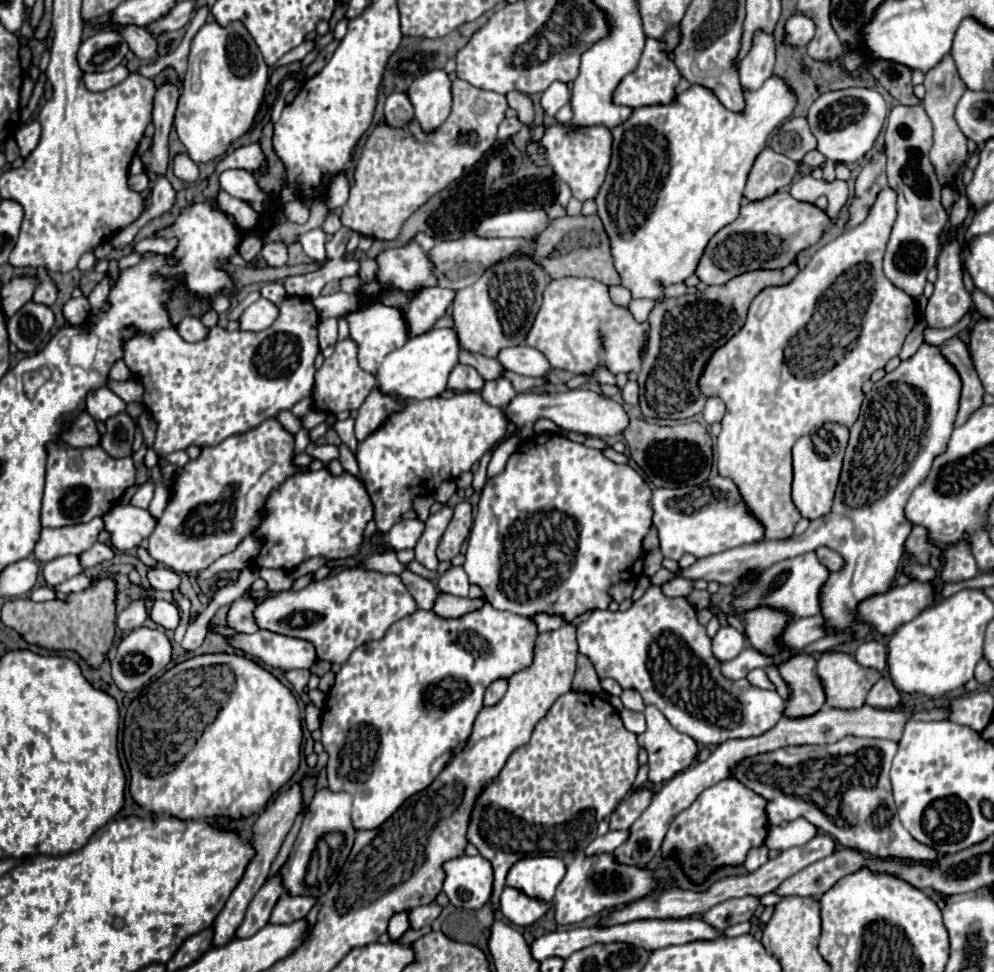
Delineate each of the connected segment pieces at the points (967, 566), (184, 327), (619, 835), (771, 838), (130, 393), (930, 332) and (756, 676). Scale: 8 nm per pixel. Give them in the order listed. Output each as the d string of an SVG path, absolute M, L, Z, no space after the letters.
M964 534L962 540L958 540L956 544L946 546L942 552L942 558L944 558L944 564L940 570L940 580L944 584L972 580L978 576L978 566L972 556L968 534Z
M186 316L180 326L178 326L178 332L180 336L186 340L186 342L198 342L202 338L206 338L208 334L208 328L194 316Z
M616 830L616 832L608 832L606 836L598 836L588 848L586 854L602 854L602 852L614 852L620 844L624 844L630 836L630 830Z
M798 818L794 822L790 822L784 828L768 828L768 838L766 838L766 846L770 850L786 850L792 846L802 846L808 840L812 840L816 836L816 826L812 826L808 820Z
M108 380L106 386L118 394L126 404L130 402L142 402L142 394L144 394L144 388L140 382L136 380L126 380L126 382L114 382L114 380Z
M966 314L961 321L948 329L936 329L926 326L923 331L924 342L929 345L941 345L944 340L955 337L965 329L972 320L972 314Z
M756 668L752 672L748 672L746 680L752 684L752 686L758 686L758 688L766 688L766 690L774 690L774 684L768 680L766 672L762 668Z

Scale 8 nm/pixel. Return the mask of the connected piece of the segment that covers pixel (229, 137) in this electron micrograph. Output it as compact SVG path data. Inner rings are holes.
M218 22L204 24L192 40L188 70L176 110L176 132L196 164L208 164L244 136L256 118L268 84L268 66L258 46L240 22L222 28Z

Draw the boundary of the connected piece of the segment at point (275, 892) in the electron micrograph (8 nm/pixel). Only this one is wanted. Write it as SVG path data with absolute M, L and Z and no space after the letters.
M272 878L270 882L266 882L254 896L254 900L250 902L244 922L240 924L240 928L236 930L236 938L248 938L254 936L260 928L264 928L270 922L272 916L272 908L276 906L276 900L282 896L284 888L280 878Z

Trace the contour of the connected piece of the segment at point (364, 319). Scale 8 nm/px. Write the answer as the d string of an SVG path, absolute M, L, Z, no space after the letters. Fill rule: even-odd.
M378 302L370 310L348 314L348 324L350 324L350 338L356 340L356 344L358 344L360 368L364 368L366 372L372 372L372 374L376 372L378 364L384 360L386 354L404 346L408 340L406 320L404 320L402 312L396 308L388 308L384 304L378 304Z

